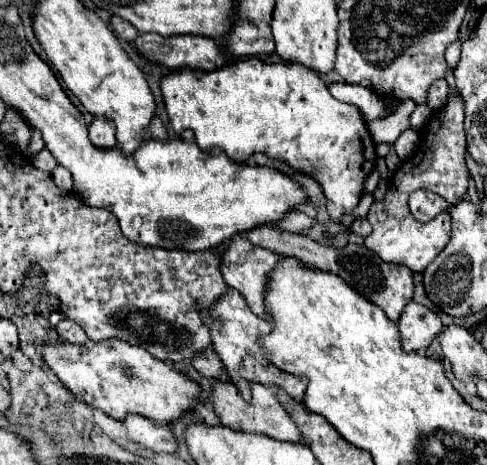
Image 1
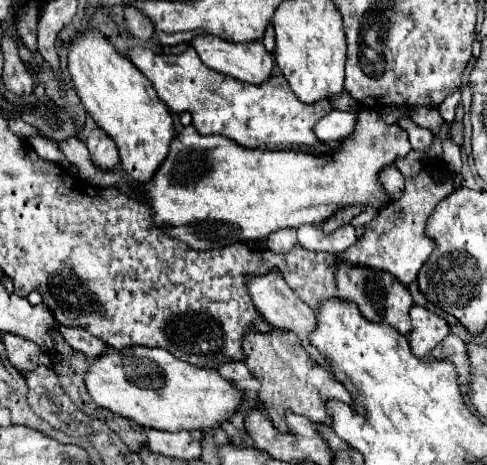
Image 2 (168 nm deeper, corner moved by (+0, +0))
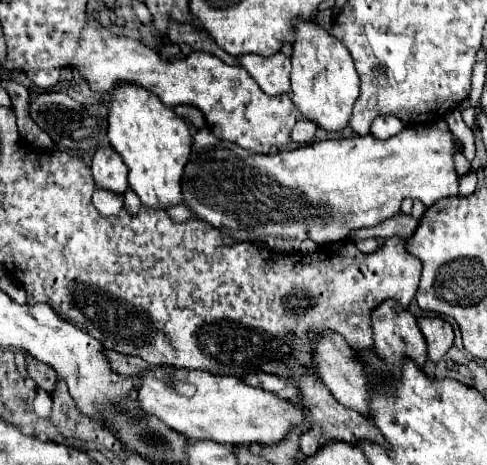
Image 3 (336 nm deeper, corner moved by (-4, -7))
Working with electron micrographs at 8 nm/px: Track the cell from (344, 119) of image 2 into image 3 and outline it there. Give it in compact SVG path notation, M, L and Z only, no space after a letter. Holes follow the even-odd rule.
M300 119L294 125L294 129L290 133L290 139L294 143L310 143L312 137L314 137L314 131L316 131L316 125L312 125L308 119Z

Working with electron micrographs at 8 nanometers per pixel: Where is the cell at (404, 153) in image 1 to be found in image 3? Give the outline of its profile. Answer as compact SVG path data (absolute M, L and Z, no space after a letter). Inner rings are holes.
M444 119L430 125L406 127L386 141L374 139L372 135L340 141L328 139L292 151L280 151L276 155L256 155L236 143L218 139L208 127L204 127L194 137L192 155L184 169L182 191L186 205L198 213L200 219L228 231L234 239L266 243L270 249L294 253L304 239L326 245L346 239L354 229L374 227L400 213L404 199L418 199L430 207L438 199L458 195L458 175L454 169L454 155L458 153L456 145L458 139L452 135Z

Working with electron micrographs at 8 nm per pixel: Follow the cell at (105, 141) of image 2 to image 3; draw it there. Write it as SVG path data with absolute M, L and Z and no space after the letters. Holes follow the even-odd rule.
M102 147L96 151L90 169L98 189L120 195L128 189L128 167L124 167L120 155L116 155L116 151L112 151L110 147Z

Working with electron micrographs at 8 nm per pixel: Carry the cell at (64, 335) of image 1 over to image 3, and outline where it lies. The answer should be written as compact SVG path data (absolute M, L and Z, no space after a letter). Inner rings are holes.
M106 351L106 355L108 355L114 371L120 373L120 375L140 377L150 367L146 361L142 361L140 357L134 357L134 355L122 355L122 353L116 353L116 351Z

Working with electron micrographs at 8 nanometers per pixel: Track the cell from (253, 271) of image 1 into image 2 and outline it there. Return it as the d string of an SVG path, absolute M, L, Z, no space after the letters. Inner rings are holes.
M274 268L274 270L270 270L270 272L262 274L262 276L246 276L246 278L244 278L244 284L246 284L246 288L248 288L248 292L250 292L250 298L252 298L252 302L254 302L254 306L258 308L260 314L262 314L270 324L276 324L276 328L284 328L284 330L294 332L294 334L298 336L298 340L304 342L304 348L308 348L308 354L312 356L312 360L318 360L318 364L326 366L326 364L324 364L324 358L320 356L320 352L316 352L316 348L312 348L312 346L308 344L308 334L310 334L310 332L314 330L314 326L316 326L312 308L306 306L306 304L288 288L288 284L286 284L282 272Z

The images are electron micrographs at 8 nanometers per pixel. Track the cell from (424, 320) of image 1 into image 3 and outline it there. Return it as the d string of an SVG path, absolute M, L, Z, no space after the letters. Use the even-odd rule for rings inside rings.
M418 317L418 327L428 343L428 359L440 361L454 343L452 325L442 317Z

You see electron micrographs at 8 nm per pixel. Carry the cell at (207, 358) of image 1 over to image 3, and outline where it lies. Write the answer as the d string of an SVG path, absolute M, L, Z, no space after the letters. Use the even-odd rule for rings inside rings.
M250 373L244 377L244 381L248 385L254 385L254 387L260 387L266 391L280 391L286 387L284 379L280 379L276 375L268 375L268 373Z

